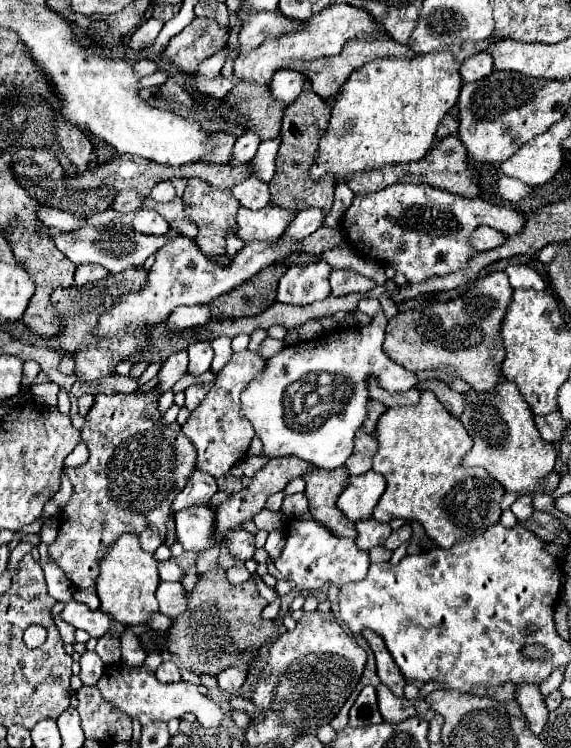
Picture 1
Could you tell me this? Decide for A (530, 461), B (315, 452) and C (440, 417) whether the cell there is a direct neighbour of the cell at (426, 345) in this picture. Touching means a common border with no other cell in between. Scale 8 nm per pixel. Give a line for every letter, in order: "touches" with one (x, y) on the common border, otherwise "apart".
A: touches (488, 390)
B: touches (390, 356)
C: apart

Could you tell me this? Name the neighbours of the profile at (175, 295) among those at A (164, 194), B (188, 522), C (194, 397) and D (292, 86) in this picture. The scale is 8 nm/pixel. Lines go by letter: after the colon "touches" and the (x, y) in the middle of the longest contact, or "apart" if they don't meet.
A: apart
B: apart
C: apart
D: apart

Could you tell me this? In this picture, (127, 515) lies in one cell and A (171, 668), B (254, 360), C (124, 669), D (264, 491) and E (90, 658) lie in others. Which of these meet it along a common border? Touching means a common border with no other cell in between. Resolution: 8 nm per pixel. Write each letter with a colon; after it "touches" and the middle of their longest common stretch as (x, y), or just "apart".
A: apart
B: touches (192, 443)
C: apart
D: apart
E: apart

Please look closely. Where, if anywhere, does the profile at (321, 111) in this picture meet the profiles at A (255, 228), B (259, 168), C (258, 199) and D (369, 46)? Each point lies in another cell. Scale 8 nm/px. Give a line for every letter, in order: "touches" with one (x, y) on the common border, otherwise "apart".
A: touches (282, 208)
B: touches (275, 158)
C: touches (269, 192)
D: touches (315, 91)

